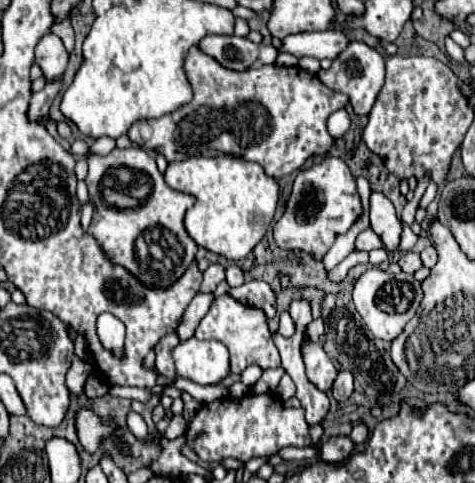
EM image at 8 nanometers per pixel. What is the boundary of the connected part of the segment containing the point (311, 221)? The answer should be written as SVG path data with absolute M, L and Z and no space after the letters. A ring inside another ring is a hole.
M325 155L321 163L299 171L293 183L291 197L287 201L287 209L273 227L273 237L281 249L305 251L315 261L321 261L323 255L331 249L335 237L347 233L361 217L361 213L361 197L347 163L341 157Z

